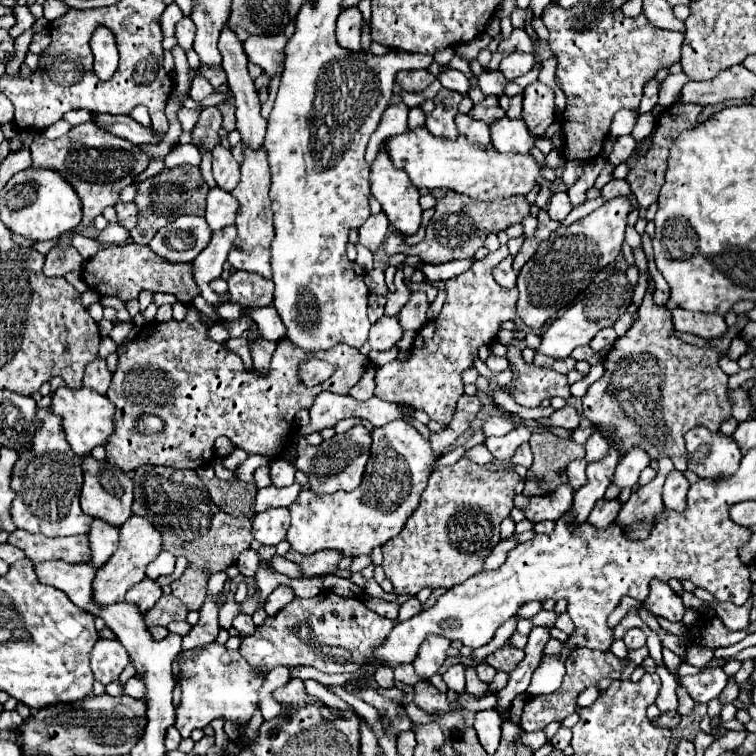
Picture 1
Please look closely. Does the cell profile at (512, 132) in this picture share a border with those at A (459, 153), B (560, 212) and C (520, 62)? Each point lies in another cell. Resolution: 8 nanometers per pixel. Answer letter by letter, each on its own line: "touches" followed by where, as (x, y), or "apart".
A: touches (506, 152)
B: apart
C: apart

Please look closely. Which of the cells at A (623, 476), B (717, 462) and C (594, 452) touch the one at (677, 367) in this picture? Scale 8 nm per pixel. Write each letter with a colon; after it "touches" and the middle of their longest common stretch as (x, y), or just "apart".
A: touches (638, 447)
B: touches (685, 440)
C: touches (603, 435)

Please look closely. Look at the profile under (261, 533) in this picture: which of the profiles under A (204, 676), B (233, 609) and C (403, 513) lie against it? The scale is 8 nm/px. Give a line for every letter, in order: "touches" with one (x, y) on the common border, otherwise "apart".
A: apart
B: apart
C: touches (289, 522)

